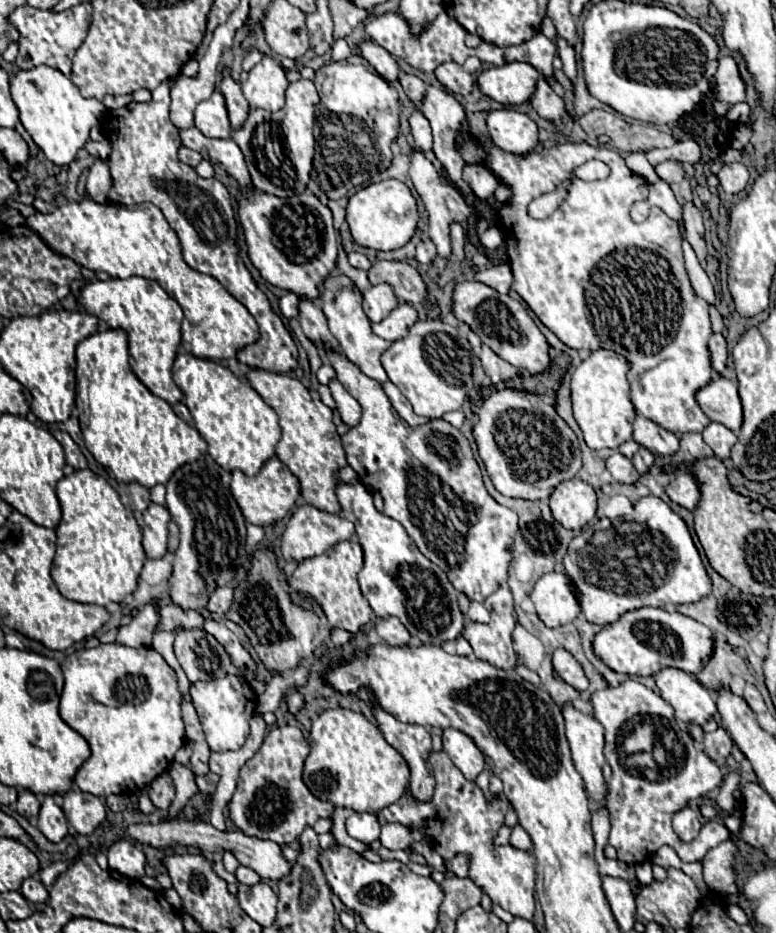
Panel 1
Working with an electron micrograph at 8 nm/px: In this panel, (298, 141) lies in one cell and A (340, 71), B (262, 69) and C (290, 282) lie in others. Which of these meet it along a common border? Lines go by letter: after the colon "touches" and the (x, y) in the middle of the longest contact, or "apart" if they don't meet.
A: touches (318, 97)
B: touches (276, 110)
C: touches (275, 195)

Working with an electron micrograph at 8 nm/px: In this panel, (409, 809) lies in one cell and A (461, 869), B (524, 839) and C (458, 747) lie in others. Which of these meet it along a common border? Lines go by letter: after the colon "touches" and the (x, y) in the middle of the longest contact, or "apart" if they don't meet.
A: touches (467, 860)
B: touches (519, 848)
C: touches (457, 766)

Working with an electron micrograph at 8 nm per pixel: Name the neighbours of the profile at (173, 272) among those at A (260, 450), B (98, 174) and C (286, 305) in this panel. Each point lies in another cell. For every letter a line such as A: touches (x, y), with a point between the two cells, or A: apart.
A: touches (199, 356)
B: touches (97, 202)
C: apart

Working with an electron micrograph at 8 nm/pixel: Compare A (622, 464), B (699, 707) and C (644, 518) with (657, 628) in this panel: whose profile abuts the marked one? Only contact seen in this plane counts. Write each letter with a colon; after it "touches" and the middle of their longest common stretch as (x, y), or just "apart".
A: apart
B: touches (678, 669)
C: touches (637, 608)

